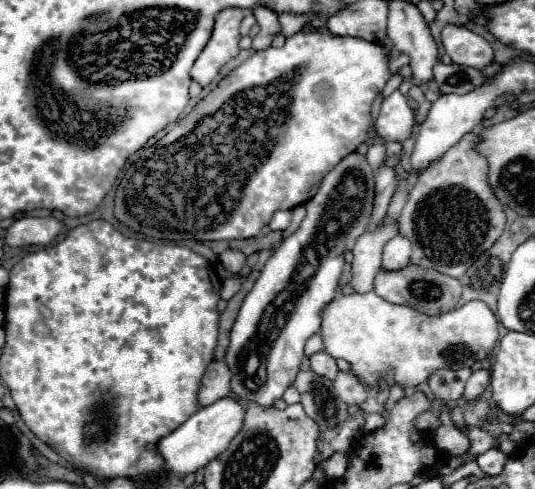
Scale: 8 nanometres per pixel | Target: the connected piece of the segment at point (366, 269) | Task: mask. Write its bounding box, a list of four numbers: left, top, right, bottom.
[350,225,398,293]

